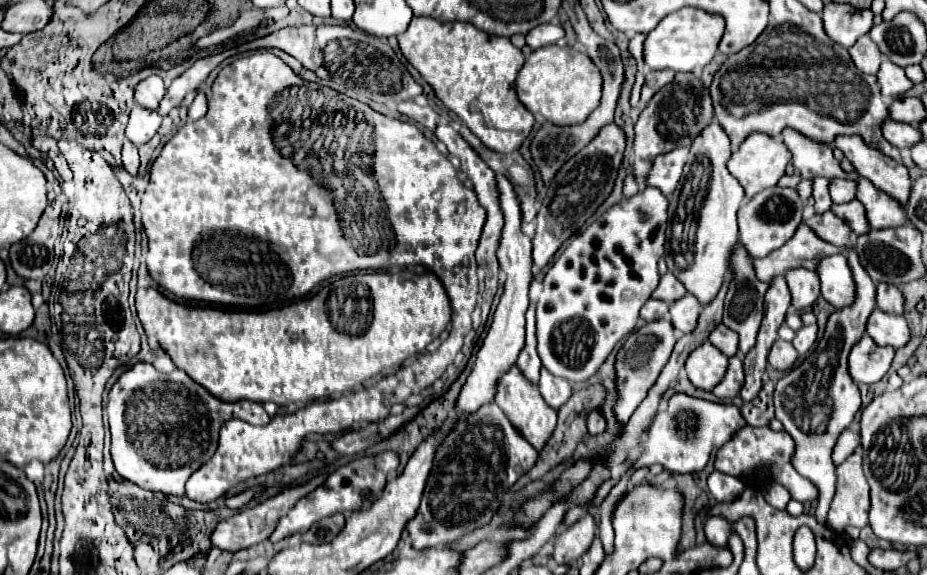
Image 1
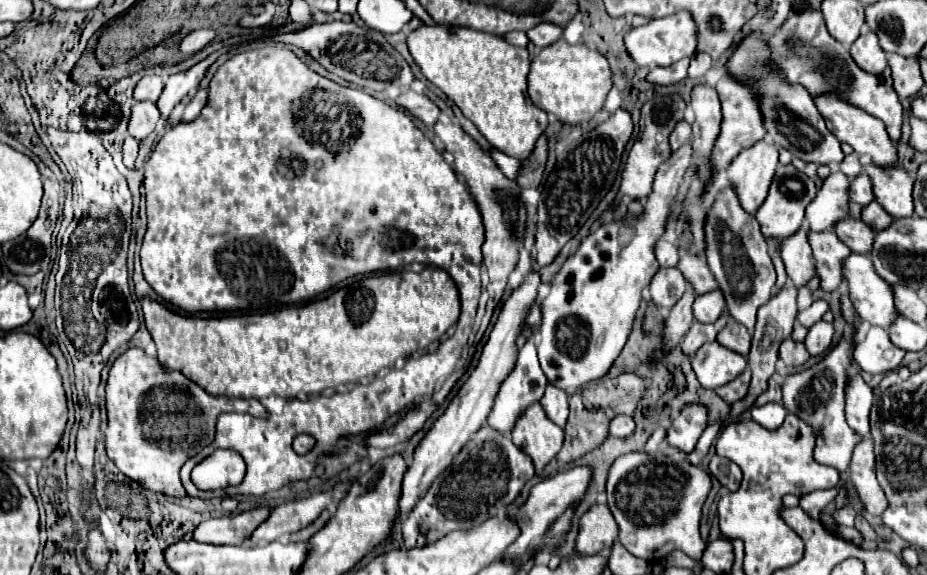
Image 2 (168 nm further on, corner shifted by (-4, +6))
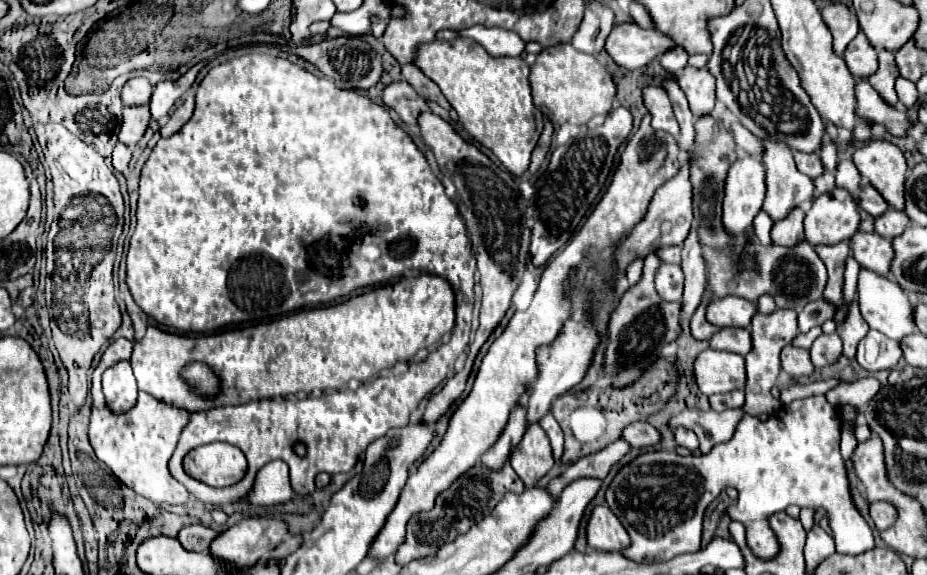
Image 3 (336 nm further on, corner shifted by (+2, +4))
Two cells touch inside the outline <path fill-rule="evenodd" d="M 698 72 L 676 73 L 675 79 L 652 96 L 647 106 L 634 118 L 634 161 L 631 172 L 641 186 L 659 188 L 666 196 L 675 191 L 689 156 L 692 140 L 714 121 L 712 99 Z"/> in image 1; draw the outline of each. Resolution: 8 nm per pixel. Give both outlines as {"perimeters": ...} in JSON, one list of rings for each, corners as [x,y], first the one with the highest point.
{"perimeters":[[[[698,72],[676,73],[674,81],[658,90],[647,106],[638,112],[638,120],[634,118],[634,161],[631,164],[631,172],[639,185],[645,186],[656,156],[678,147],[691,147],[692,140],[700,135],[707,124],[714,121],[709,89],[704,88],[700,77]]],[[[678,147],[656,156],[645,185],[659,188],[666,196],[672,195],[682,176],[688,156],[687,147]]]]}

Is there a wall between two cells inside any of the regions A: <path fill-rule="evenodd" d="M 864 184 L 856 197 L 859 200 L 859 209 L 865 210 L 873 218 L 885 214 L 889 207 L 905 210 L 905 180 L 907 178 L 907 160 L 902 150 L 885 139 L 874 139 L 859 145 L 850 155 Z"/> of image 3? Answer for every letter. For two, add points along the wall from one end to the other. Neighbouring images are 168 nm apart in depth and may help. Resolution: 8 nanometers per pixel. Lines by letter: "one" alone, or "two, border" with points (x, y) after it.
A: two, border (864, 182), (868, 182), (889, 206)

